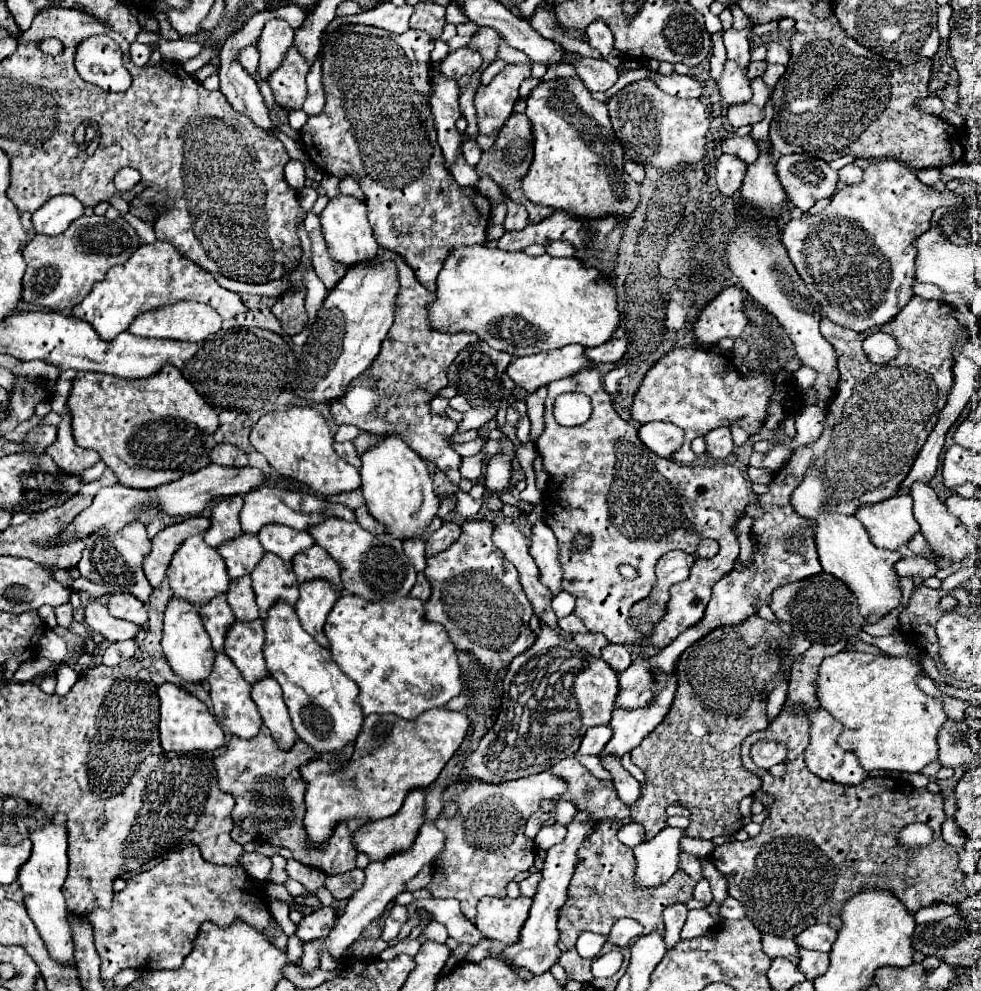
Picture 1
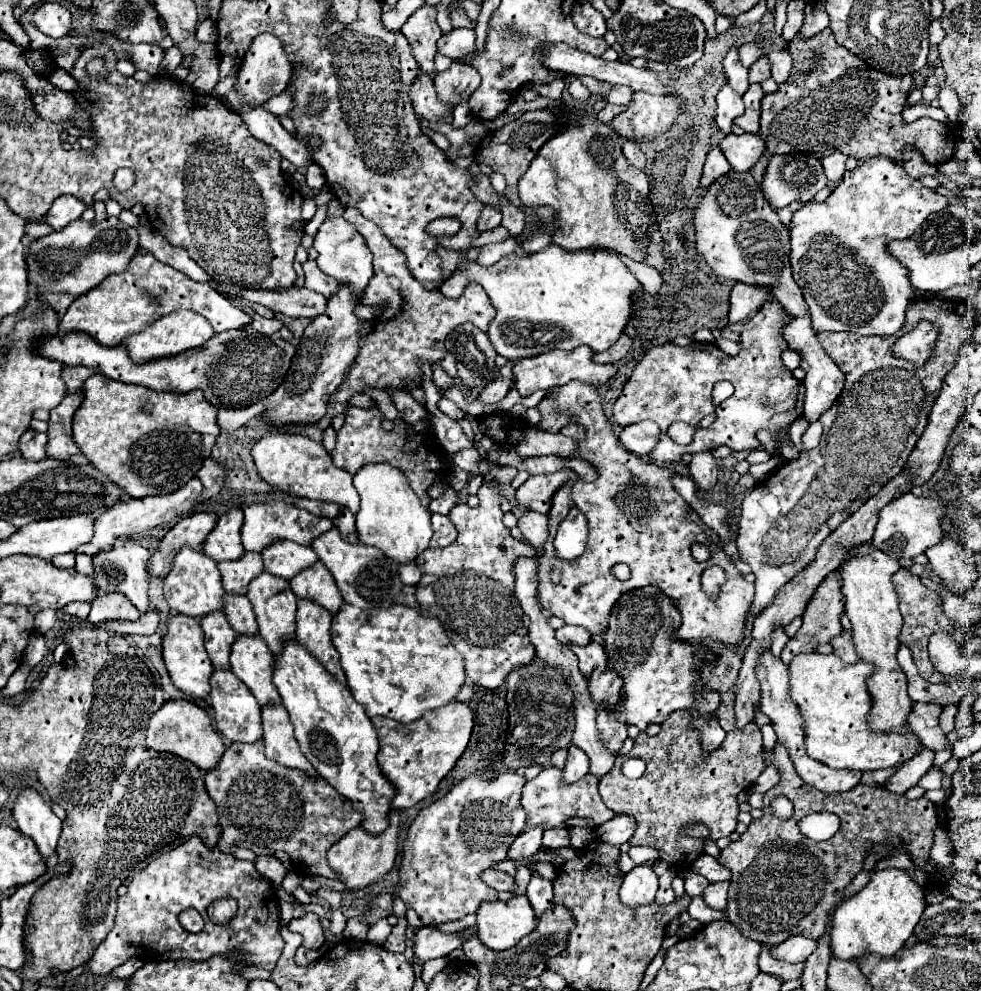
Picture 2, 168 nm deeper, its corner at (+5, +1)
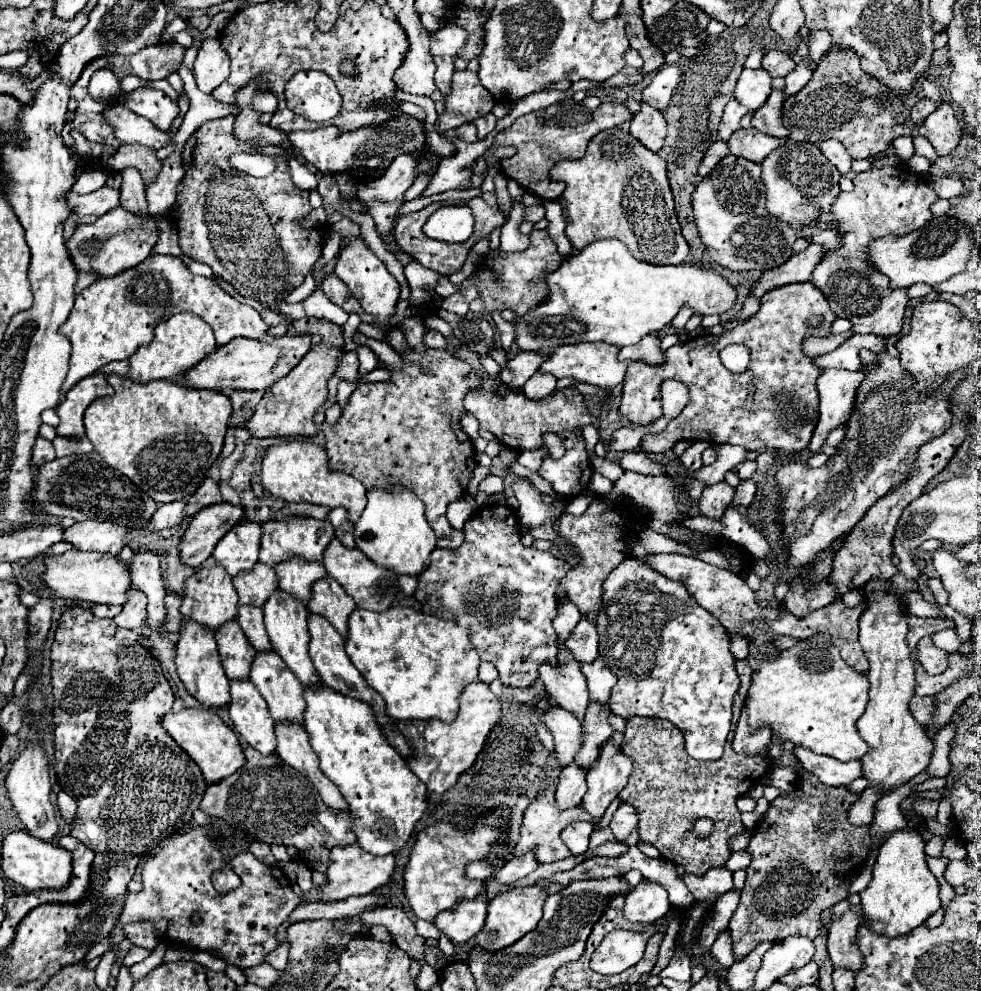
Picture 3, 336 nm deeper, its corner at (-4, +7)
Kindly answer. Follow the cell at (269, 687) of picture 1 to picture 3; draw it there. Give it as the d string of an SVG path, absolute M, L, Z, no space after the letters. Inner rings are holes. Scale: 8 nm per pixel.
M282 722L274 726L274 734L276 734L276 754L290 764L292 768L296 768L298 772L302 772L320 792L322 800L326 800L326 804L330 804L330 808L336 810L346 810L348 804L344 800L344 796L340 794L338 786L334 782L330 782L330 778L326 778L326 774L318 768L318 756L314 756L314 750L310 748L306 730L302 728L302 724L298 722Z

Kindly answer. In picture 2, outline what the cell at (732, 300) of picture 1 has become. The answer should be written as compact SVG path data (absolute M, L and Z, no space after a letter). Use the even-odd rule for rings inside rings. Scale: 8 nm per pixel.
M735 284L733 292L731 292L729 322L747 320L769 298L771 298L769 288L759 288L759 286L749 286L749 284Z

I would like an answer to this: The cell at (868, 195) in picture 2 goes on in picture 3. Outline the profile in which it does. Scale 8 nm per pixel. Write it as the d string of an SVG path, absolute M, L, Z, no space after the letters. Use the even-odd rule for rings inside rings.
M872 162L866 172L854 176L854 190L840 192L832 210L820 212L816 222L832 226L840 236L840 248L824 252L812 272L810 282L824 294L832 312L838 318L852 322L856 334L892 336L902 330L904 312L910 302L906 288L890 288L890 280L874 268L868 254L868 244L890 234L910 234L922 228L930 218L930 206L938 200L930 184L912 174L904 164L888 166Z

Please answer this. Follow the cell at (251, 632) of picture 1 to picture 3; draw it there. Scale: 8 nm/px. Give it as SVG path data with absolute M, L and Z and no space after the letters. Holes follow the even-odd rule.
M274 650L256 652L250 680L260 690L276 722L288 720L302 724L302 712L306 708L306 702L302 700L302 684Z

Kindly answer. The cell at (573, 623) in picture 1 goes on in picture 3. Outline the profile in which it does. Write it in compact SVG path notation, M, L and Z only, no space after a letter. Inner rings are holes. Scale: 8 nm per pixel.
M582 618L574 626L570 638L566 640L566 648L570 648L576 654L578 662L594 660L598 656L598 632L594 622L588 618Z

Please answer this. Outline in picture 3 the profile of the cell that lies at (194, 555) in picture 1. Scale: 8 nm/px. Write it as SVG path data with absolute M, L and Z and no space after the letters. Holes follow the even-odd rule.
M220 564L202 566L196 574L192 574L184 582L184 598L182 598L182 606L180 606L180 612L184 614L184 618L196 620L196 622L216 630L220 624L236 618L236 608L238 608L238 594L232 586L232 580L230 580L226 568L222 568Z

